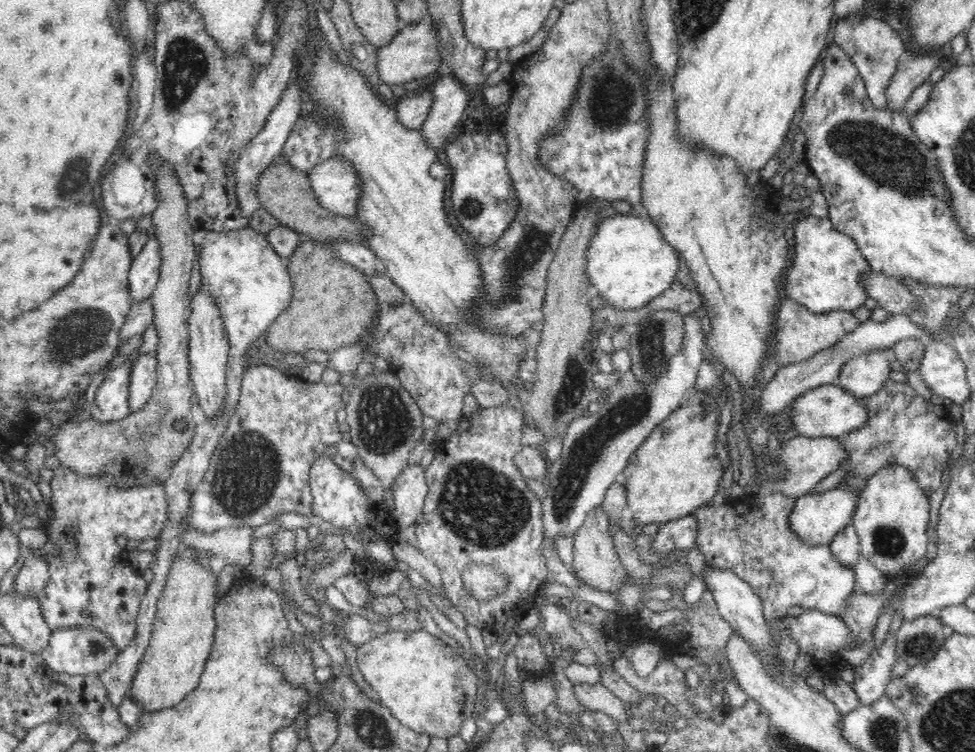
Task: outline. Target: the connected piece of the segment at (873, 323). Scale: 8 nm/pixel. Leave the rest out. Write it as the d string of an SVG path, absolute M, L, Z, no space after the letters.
M893 313L886 320L878 321L870 318L868 321L860 323L850 334L842 336L834 346L820 350L812 358L800 363L790 365L782 365L774 374L774 377L766 386L763 387L760 394L760 411L764 411L766 415L774 415L788 407L798 396L802 396L807 390L822 387L823 385L835 385L838 382L838 374L842 370L842 366L848 360L881 349L890 349L898 342L907 339L925 339L928 330L922 325L910 320L907 314Z

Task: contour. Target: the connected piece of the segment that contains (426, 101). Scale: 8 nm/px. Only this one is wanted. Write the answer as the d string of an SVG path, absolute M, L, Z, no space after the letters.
M430 89L420 93L413 93L408 97L397 100L395 113L402 126L409 130L419 130L424 121L428 118L428 111L431 109L433 96Z

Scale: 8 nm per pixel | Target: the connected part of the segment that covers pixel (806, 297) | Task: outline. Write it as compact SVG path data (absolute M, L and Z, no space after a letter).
M812 215L796 221L794 238L794 256L785 268L783 289L787 298L818 314L831 310L853 311L863 306L869 296L859 284L859 277L867 279L874 270L852 238L834 230L829 217L818 219Z

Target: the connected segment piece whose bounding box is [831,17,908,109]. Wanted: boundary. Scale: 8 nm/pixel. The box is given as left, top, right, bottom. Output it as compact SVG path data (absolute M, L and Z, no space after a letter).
M846 17L835 20L831 33L831 41L836 46L842 47L856 65L860 76L865 82L867 96L871 103L879 109L887 108L886 87L896 72L897 64L908 52L905 43L894 28L884 20L865 17L862 20Z

